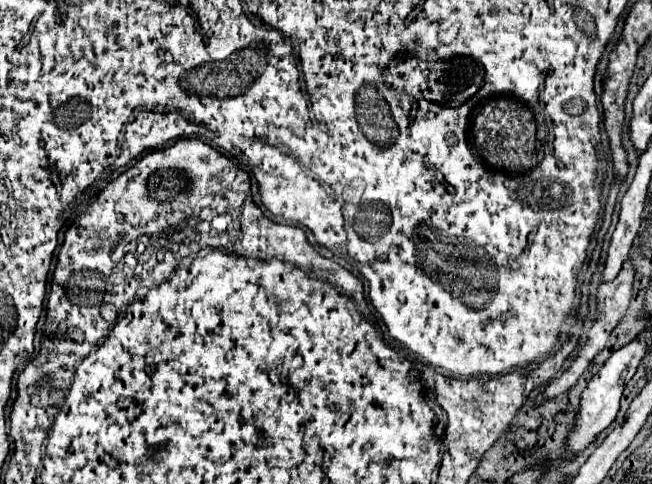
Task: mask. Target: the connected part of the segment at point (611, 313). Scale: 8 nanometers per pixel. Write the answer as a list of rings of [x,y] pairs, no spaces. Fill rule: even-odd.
[[[626,259],[624,265],[622,265],[622,269],[620,269],[620,273],[616,275],[616,279],[606,281],[604,285],[600,285],[600,289],[598,289],[598,293],[596,293],[596,297],[598,297],[598,315],[596,315],[596,323],[594,323],[594,327],[588,331],[586,347],[580,349],[578,357],[576,357],[574,363],[568,367],[568,371],[564,371],[560,377],[556,377],[556,379],[552,379],[552,381],[548,383],[546,391],[544,391],[542,395],[536,397],[536,403],[542,403],[542,401],[552,399],[552,397],[558,397],[558,395],[562,395],[564,391],[568,391],[572,385],[576,385],[578,377],[588,369],[588,365],[592,363],[592,359],[594,359],[594,357],[596,357],[596,355],[608,345],[608,339],[610,339],[612,331],[618,327],[620,319],[626,315],[628,305],[630,305],[630,301],[632,301],[632,297],[634,297],[634,275],[636,275],[636,269],[634,269],[632,261]]]

